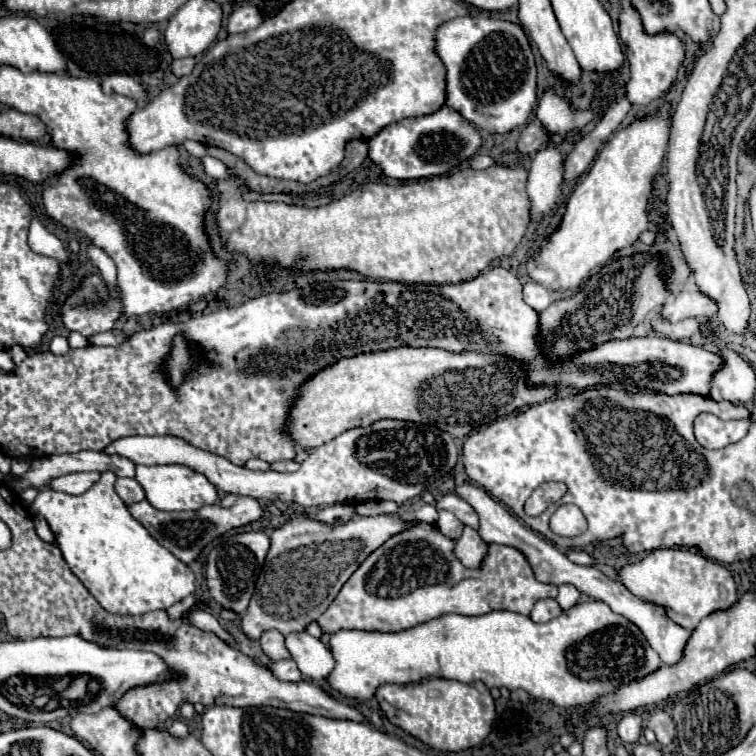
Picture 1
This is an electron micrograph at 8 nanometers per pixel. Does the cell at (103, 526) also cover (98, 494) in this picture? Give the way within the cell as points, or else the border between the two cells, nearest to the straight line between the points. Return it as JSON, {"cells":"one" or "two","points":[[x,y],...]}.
{"cells":"one","points":[[98,528]]}

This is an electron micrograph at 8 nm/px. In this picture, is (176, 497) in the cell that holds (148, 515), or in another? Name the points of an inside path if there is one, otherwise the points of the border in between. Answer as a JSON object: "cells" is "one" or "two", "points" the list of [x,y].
{"cells":"two","points":[[145,499],[152,506],[154,506],[154,508],[166,512],[199,510],[200,508],[202,508],[202,506],[212,505],[219,502]]}

